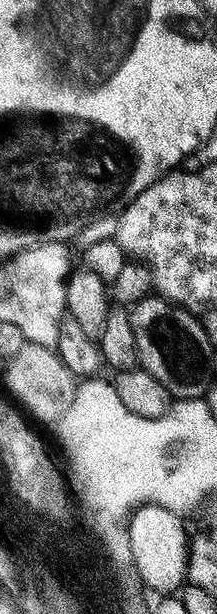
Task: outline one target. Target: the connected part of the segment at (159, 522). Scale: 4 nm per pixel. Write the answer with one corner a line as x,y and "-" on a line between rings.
142,505
128,523
132,561
136,564
136,576
152,589
168,595
171,589
179,590
188,576
189,534
177,514
157,505

